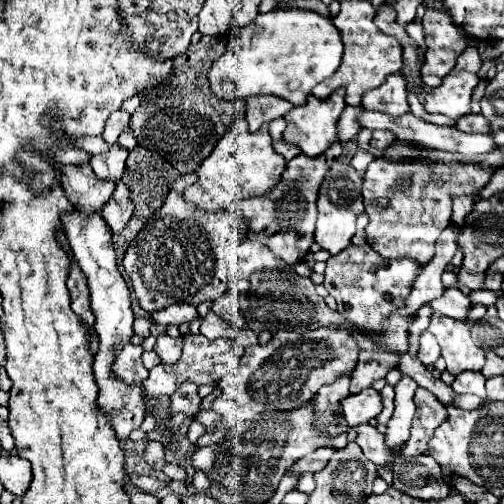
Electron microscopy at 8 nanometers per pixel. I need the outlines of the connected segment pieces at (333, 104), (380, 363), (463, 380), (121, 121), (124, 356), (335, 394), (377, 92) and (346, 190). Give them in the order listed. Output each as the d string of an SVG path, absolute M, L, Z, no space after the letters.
M338 88L337 92L333 92L329 98L319 100L315 96L309 96L307 98L307 104L305 106L294 107L287 114L285 114L285 122L287 122L287 128L283 132L283 138L289 142L289 144L295 144L303 150L303 154L307 156L319 156L323 154L329 144L337 142L337 120L339 120L339 114L343 112L345 108L345 89Z
M361 352L359 364L351 376L351 394L357 394L363 388L369 388L379 378L385 378L385 374L393 370L397 364L399 364L399 358L395 354Z
M461 372L455 376L455 382L451 388L457 394L477 394L477 396L487 396L485 394L485 378L481 372Z
M117 110L117 112L109 114L109 118L107 118L107 124L105 124L105 130L103 130L101 138L103 138L107 144L115 144L115 142L117 142L117 138L119 138L119 134L129 126L129 122L131 122L131 116L129 116L127 112Z
M125 344L125 346L117 348L115 362L113 362L113 374L129 386L143 388L145 376L149 376L149 372L141 364L141 354L143 354L141 346Z
M341 376L335 384L331 386L323 386L317 396L315 396L315 426L317 428L341 428L341 432L347 432L349 426L345 424L343 416L341 416L341 400L349 396L349 376Z
M401 74L389 76L389 80L381 84L381 88L375 88L373 92L367 92L363 96L363 106L367 110L385 112L391 116L403 116L405 112L409 112L405 78Z
M337 160L331 166L331 170L325 174L325 180L319 188L319 198L317 198L319 214L317 214L313 238L331 256L345 250L351 244L351 238L355 236L355 220L363 212L363 198L361 198L363 178L349 164L343 164L343 162L349 162L349 160Z

